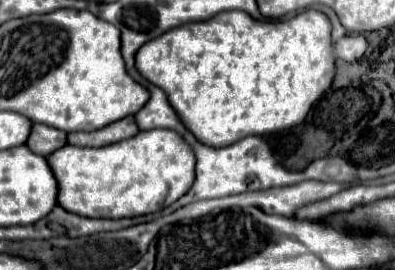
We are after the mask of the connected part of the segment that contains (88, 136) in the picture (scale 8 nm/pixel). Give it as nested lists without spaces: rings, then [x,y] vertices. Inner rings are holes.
[[[133,116],[129,118],[121,118],[101,130],[93,130],[93,132],[71,132],[69,134],[69,144],[73,146],[107,146],[107,144],[115,144],[121,142],[125,138],[131,138],[139,132]]]

